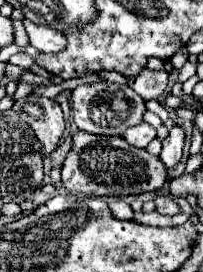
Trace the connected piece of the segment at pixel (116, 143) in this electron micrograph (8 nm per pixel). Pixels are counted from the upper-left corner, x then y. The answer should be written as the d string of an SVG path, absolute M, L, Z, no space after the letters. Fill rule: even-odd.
M73 133L73 147L63 163L63 187L83 195L125 197L145 191L157 191L167 181L167 167L159 157L149 155L145 149L127 145L123 137L99 137L91 133Z

